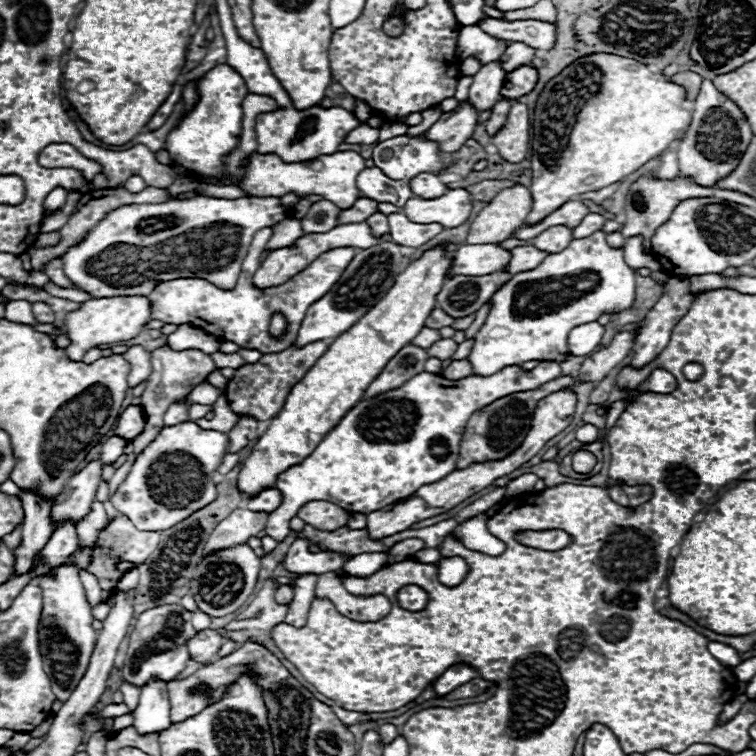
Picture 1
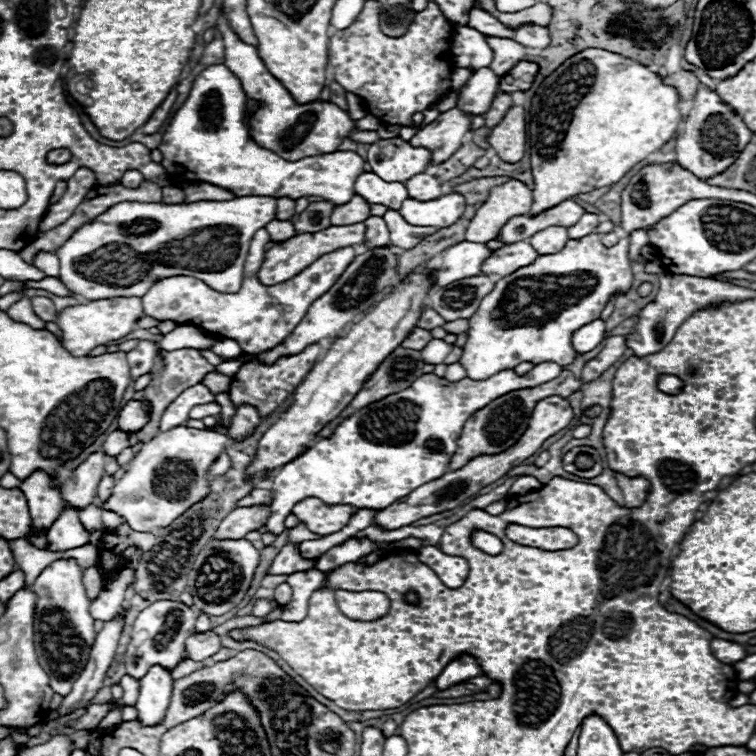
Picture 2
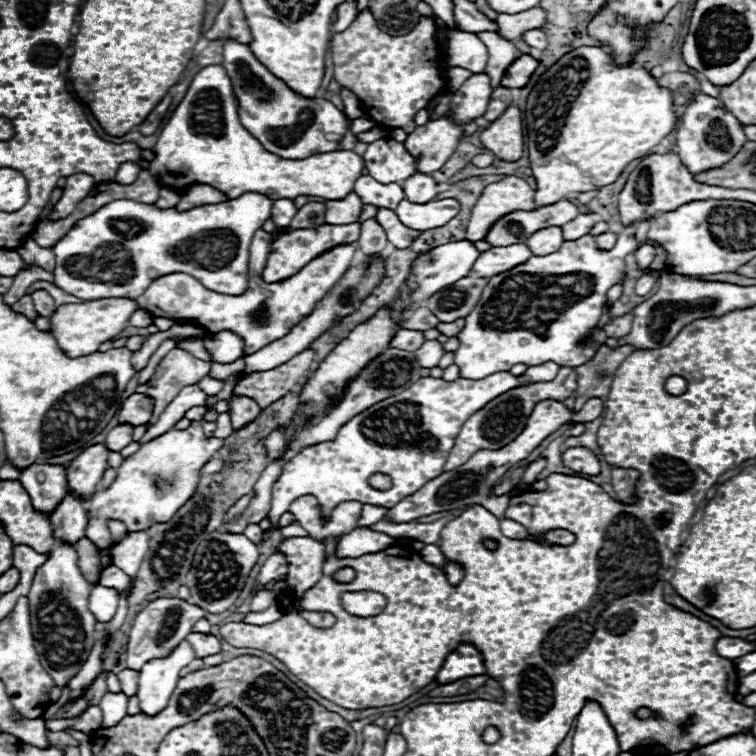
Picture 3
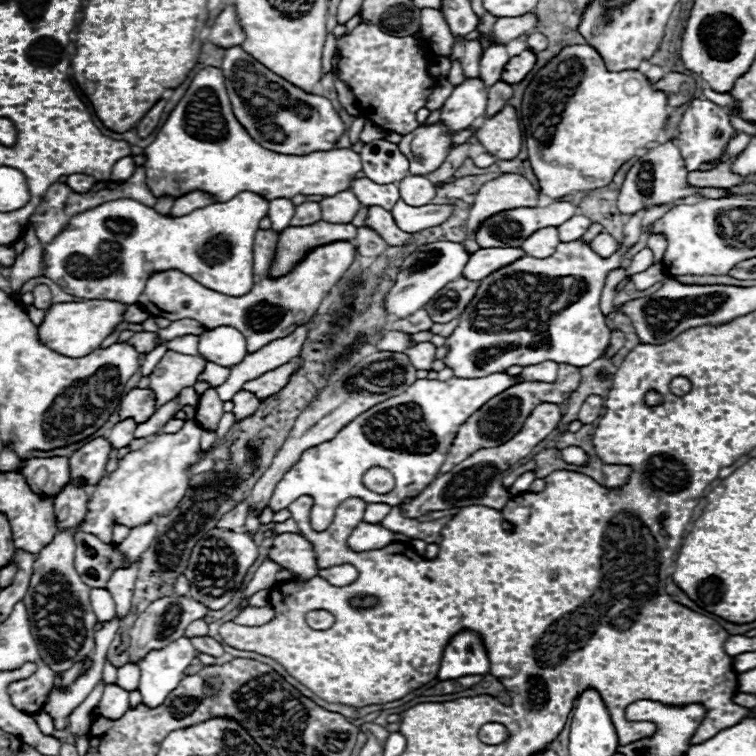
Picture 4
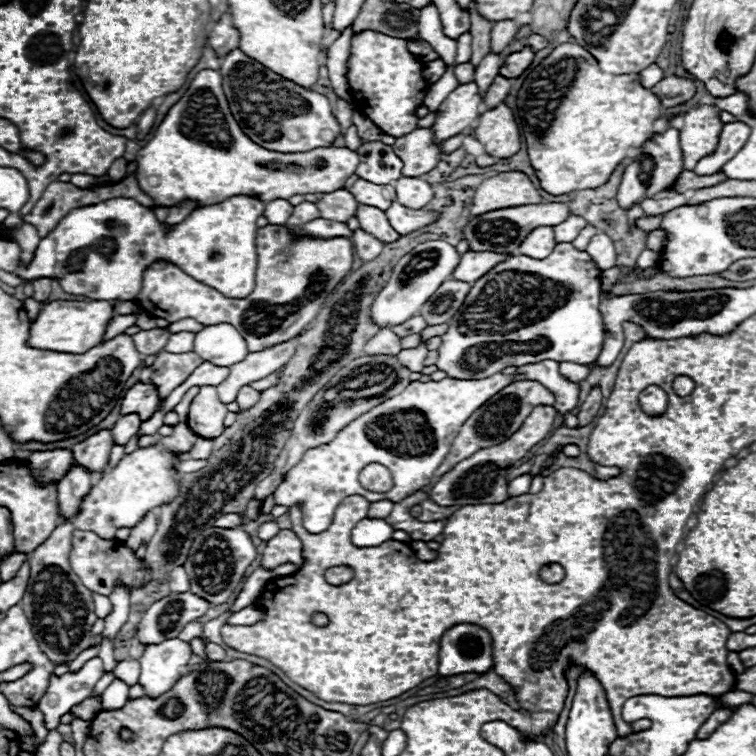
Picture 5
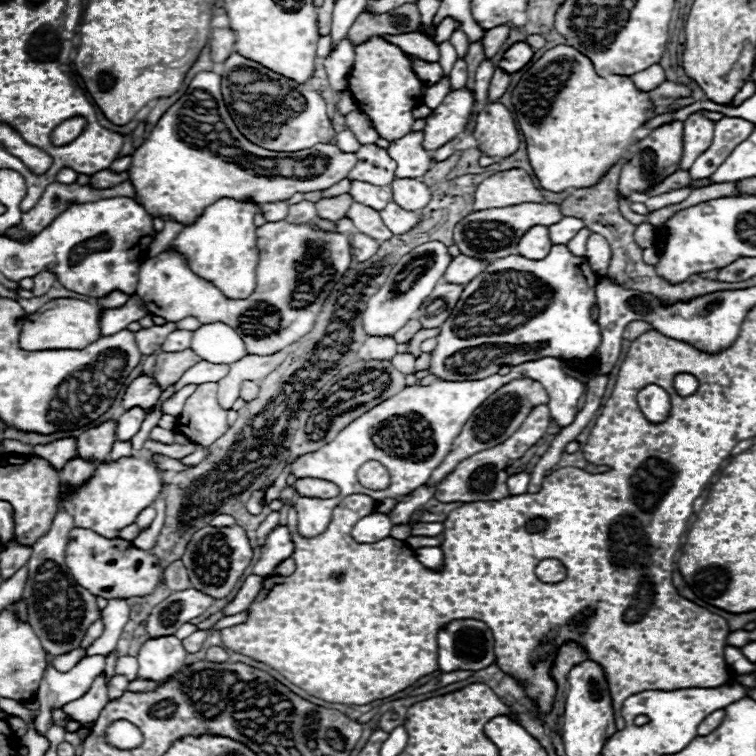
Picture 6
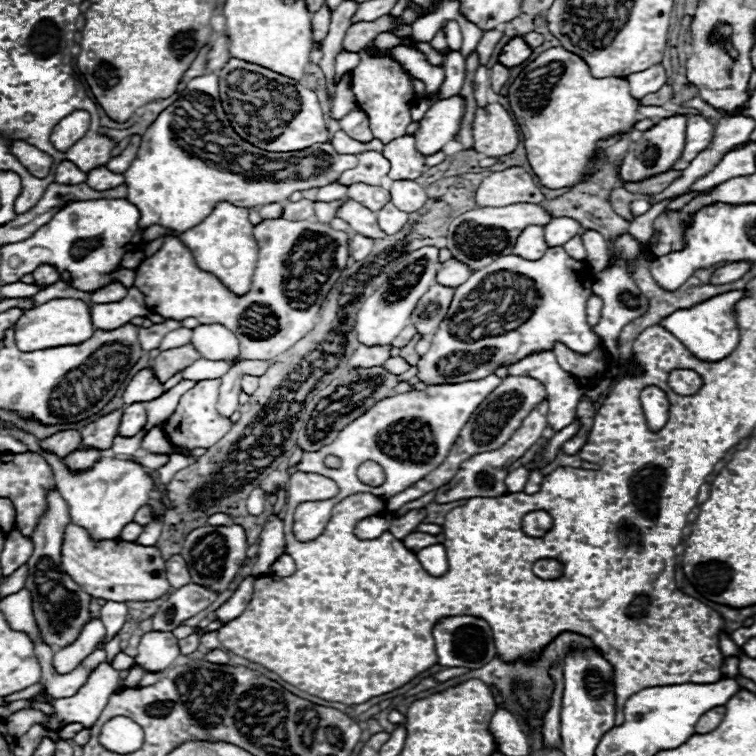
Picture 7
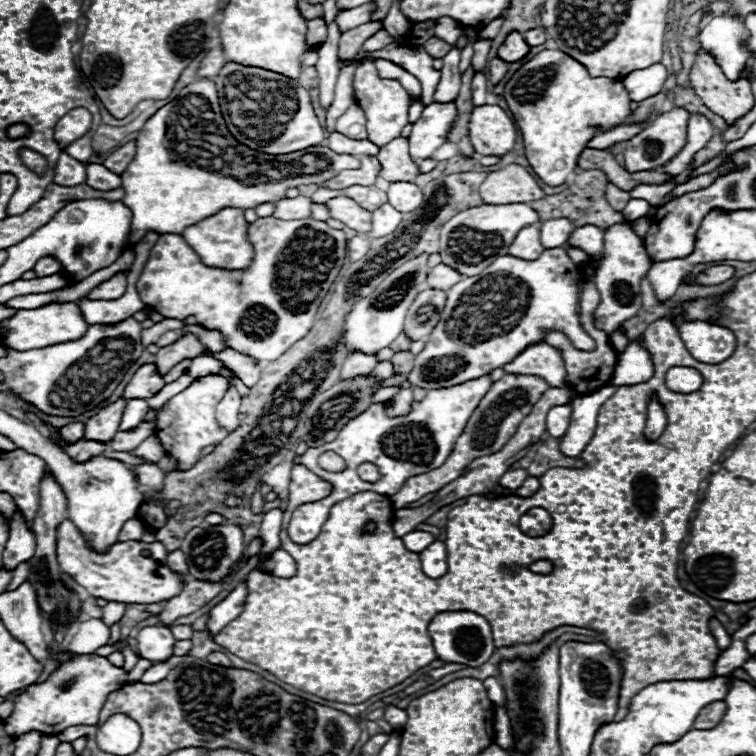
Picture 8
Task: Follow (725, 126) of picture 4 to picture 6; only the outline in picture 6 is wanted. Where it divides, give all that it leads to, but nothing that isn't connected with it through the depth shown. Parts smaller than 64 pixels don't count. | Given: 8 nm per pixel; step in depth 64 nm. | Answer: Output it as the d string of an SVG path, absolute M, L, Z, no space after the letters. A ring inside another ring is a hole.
M700 112L690 114L684 120L684 140L682 140L684 154L680 160L680 168L688 170L694 164L694 160L710 148L712 140L714 140L714 122Z

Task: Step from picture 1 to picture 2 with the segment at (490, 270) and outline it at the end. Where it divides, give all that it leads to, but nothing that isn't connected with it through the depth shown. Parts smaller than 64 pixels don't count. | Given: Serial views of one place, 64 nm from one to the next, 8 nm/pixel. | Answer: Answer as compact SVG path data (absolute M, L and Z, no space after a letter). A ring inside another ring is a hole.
M460 242L454 244L452 248L444 250L440 254L440 266L436 268L436 284L438 286L446 286L454 280L460 278L470 278L470 276L478 276L482 274L482 260L486 260L486 256L490 256L490 250L486 244L478 244L478 242Z

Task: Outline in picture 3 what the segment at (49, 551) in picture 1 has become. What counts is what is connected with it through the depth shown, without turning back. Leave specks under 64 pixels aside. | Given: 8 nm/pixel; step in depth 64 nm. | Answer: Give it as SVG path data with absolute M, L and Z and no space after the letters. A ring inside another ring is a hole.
M64 496L58 504L54 516L50 518L50 524L54 528L54 538L62 544L76 544L86 534L86 510L84 500L76 496Z

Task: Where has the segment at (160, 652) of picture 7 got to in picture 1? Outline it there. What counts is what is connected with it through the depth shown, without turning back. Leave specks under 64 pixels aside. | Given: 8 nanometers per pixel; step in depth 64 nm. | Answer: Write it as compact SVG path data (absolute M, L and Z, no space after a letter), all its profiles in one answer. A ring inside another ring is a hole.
M148 682L140 692L138 708L134 714L134 728L142 732L164 732L172 726L170 720L170 700L166 692L166 682Z

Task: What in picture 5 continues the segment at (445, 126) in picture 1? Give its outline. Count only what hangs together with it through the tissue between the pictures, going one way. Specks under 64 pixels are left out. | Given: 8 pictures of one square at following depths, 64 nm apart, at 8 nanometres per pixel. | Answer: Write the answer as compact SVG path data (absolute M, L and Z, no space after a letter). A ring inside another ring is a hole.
M416 128L414 132L398 138L394 152L404 162L404 176L422 176L436 168L436 164L442 160L442 150L440 144L434 142L432 128Z

